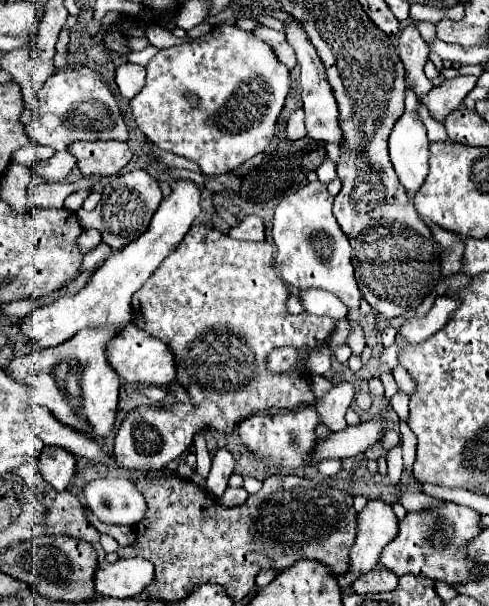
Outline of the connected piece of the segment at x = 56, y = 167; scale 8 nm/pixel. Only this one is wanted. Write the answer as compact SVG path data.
M56 151L50 159L34 163L32 171L36 177L42 177L44 181L62 181L72 173L74 167L76 167L76 157L72 157L68 151Z

